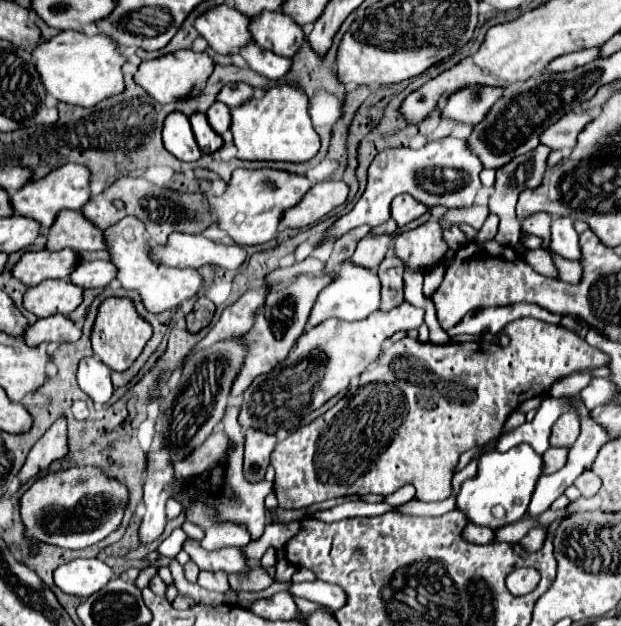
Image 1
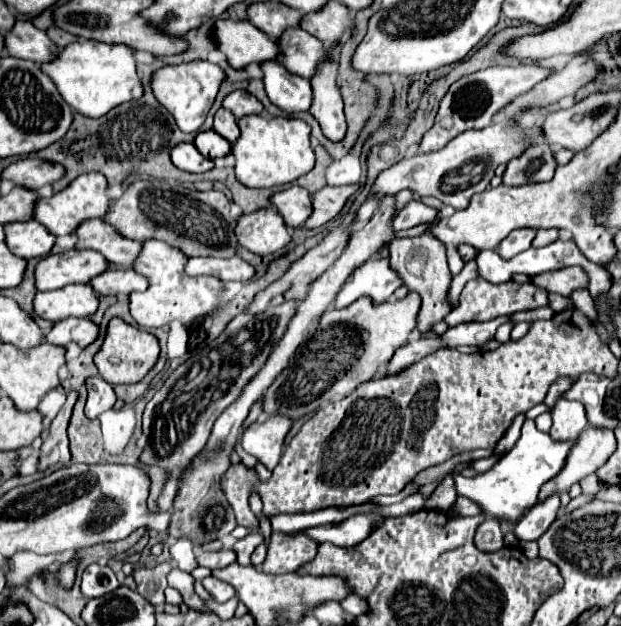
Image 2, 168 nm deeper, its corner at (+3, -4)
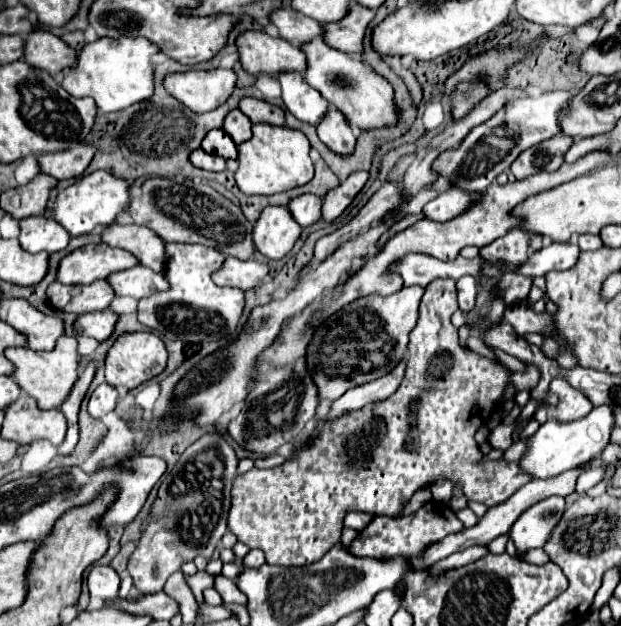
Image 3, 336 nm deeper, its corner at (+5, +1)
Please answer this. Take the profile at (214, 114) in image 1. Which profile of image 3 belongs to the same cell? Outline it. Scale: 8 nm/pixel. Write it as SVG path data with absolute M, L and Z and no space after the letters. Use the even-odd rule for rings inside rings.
M231 110L231 114L225 118L225 128L223 130L237 144L243 144L251 138L251 126L253 126L253 122L241 110Z

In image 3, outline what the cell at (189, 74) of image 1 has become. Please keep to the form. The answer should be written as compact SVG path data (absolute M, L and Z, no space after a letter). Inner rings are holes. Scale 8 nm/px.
M189 70L181 74L169 74L165 88L193 112L211 112L219 108L233 92L237 74L233 70Z

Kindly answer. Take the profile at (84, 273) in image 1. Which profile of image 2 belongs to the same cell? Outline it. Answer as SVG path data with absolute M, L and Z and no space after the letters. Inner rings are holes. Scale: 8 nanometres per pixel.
M113 267L105 271L105 275L97 275L97 279L89 281L89 285L101 295L117 295L117 293L129 295L131 291L147 289L147 279L135 273L133 269Z

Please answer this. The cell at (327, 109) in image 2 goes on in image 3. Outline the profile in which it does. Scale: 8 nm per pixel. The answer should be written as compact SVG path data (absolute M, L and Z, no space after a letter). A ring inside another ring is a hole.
M335 108L329 110L327 116L317 124L317 134L321 142L337 156L351 156L355 150L355 142L357 142L355 130Z

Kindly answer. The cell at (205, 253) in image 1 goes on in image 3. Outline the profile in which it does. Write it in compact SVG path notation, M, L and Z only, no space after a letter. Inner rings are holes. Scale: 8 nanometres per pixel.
M227 258L223 268L215 272L215 284L217 286L233 286L241 290L251 290L259 286L269 274L267 264L259 264L255 260L239 260L239 258Z

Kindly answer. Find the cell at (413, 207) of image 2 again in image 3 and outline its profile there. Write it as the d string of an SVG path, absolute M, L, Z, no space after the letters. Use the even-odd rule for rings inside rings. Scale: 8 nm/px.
M449 188L449 190L441 192L433 202L429 202L423 208L423 212L427 214L429 220L443 222L443 220L463 214L463 210L469 210L471 202L475 202L475 198L479 198L479 194L467 194L467 190Z

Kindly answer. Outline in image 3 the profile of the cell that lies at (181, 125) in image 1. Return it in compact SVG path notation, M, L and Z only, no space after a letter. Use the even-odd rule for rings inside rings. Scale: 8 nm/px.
M195 150L191 154L191 162L195 162L195 166L201 170L211 170L211 172L223 172L225 170L225 160L215 156L215 154L207 154L205 150Z

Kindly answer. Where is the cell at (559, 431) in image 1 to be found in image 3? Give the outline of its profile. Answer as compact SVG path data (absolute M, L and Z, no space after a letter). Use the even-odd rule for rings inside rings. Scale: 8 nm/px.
M555 378L549 386L549 392L559 396L559 404L553 408L551 418L561 420L561 422L573 422L575 418L583 418L593 410L591 400L583 396L583 392L575 390L567 380Z

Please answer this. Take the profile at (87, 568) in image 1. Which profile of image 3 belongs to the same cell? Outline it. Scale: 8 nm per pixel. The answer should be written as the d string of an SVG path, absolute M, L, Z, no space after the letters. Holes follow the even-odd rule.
M93 566L87 578L91 596L103 602L113 602L117 598L119 582L119 574L111 566Z

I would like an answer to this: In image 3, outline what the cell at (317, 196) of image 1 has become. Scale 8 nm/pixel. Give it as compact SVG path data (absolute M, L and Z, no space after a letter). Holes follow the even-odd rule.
M355 172L337 188L329 190L327 196L323 198L323 218L325 220L339 218L345 212L345 208L353 202L353 198L361 192L367 180L369 180L369 172Z

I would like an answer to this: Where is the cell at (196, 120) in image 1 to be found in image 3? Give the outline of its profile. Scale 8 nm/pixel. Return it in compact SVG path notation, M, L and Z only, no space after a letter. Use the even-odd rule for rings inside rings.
M211 130L203 140L203 150L209 154L217 154L223 158L237 158L237 146L225 130Z

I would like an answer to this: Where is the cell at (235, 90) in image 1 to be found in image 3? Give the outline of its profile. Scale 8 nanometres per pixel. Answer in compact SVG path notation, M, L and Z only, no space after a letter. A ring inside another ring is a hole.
M243 98L239 102L239 110L251 118L253 124L271 124L271 126L285 126L285 110L273 106L269 102L257 98Z

